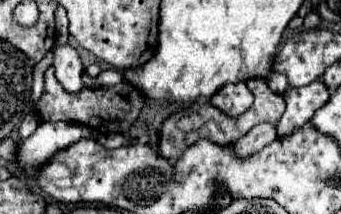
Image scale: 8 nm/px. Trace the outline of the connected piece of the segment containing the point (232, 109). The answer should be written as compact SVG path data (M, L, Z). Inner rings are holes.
M244 81L234 83L234 85L232 83L222 85L222 89L218 89L210 99L212 105L216 105L220 111L228 113L230 117L236 117L236 115L242 115L244 111L248 111L252 101L254 101L254 95L246 87Z

